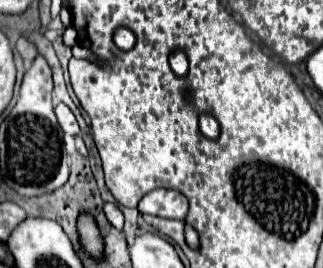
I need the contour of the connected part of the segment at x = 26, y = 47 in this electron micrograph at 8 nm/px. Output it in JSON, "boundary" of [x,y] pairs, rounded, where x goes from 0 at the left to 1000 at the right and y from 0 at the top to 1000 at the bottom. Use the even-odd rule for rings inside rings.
{"boundary":[[[62,138],[62,146],[56,146],[56,160],[50,160],[50,183],[62,190],[62,205],[68,205],[68,220],[74,220],[74,250],[93,250],[93,235],[105,228],[105,213],[118,205],[111,168],[105,168],[93,146]]]}

